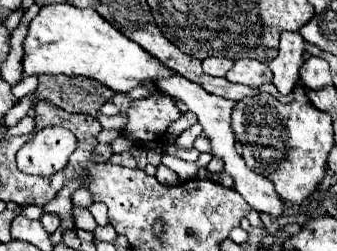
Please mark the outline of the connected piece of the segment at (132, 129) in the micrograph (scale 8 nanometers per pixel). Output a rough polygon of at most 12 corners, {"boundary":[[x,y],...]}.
{"boundary":[[153,81],[153,93],[127,109],[125,135],[135,145],[161,141],[181,117]]}

